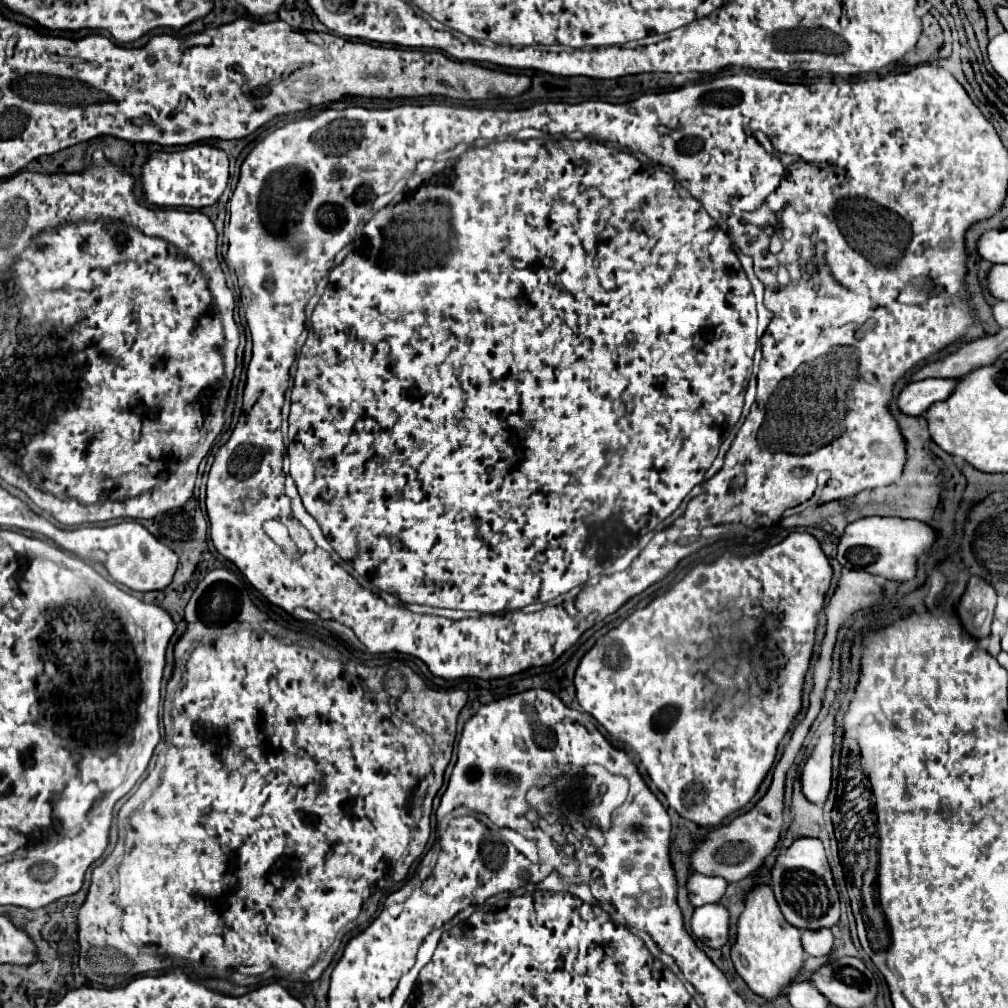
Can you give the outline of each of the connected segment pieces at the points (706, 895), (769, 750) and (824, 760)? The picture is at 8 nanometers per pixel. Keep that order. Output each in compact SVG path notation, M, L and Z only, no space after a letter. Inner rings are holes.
M691 875L687 879L689 901L693 907L703 907L707 903L717 903L727 889L727 881L721 877L705 877L705 875Z
M791 533L779 545L767 547L761 553L749 555L749 557L735 557L735 555L725 553L721 559L717 559L711 565L693 567L683 577L683 581L679 581L665 595L653 599L645 609L639 609L633 615L629 615L617 629L613 629L605 637L601 637L599 643L595 643L595 647L581 659L581 663L577 667L577 673L575 673L575 689L577 689L579 705L589 715L593 715L609 731L611 737L615 737L617 741L623 741L625 745L629 745L629 749L633 749L637 753L641 765L651 775L651 781L657 785L657 789L667 797L669 805L681 817L691 819L691 821L695 821L699 825L705 825L705 827L715 827L729 813L745 807L753 799L753 795L757 793L761 781L765 779L767 771L775 763L775 753L777 753L779 741L785 737L785 733L791 727L793 717L802 708L803 683L807 669L809 669L809 657L811 657L811 649L813 649L813 641L815 641L813 631L817 627L817 613L823 609L823 597L829 589L831 577L833 577L833 569L827 561L825 553L819 547L819 541L809 533ZM743 641L749 641L749 647L751 647L745 655L737 655L735 651L725 653L725 651L731 651L731 649L727 649L727 645L737 647Z
M823 733L801 771L801 793L815 805L823 805L827 801L831 789L831 757L833 735Z

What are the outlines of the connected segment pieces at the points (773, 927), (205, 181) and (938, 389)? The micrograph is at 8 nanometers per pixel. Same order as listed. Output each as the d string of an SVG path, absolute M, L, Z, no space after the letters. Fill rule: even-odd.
M759 885L745 895L745 909L739 915L737 935L731 945L731 961L751 991L765 999L777 997L803 967L801 933L791 927L773 897L769 885Z
M205 143L189 145L179 151L159 151L153 153L143 165L143 189L151 205L157 207L191 207L201 209L213 205L227 187L229 179L229 159L221 149Z
M923 379L909 383L897 397L897 407L901 413L917 417L923 415L933 403L945 401L955 389L955 379Z

